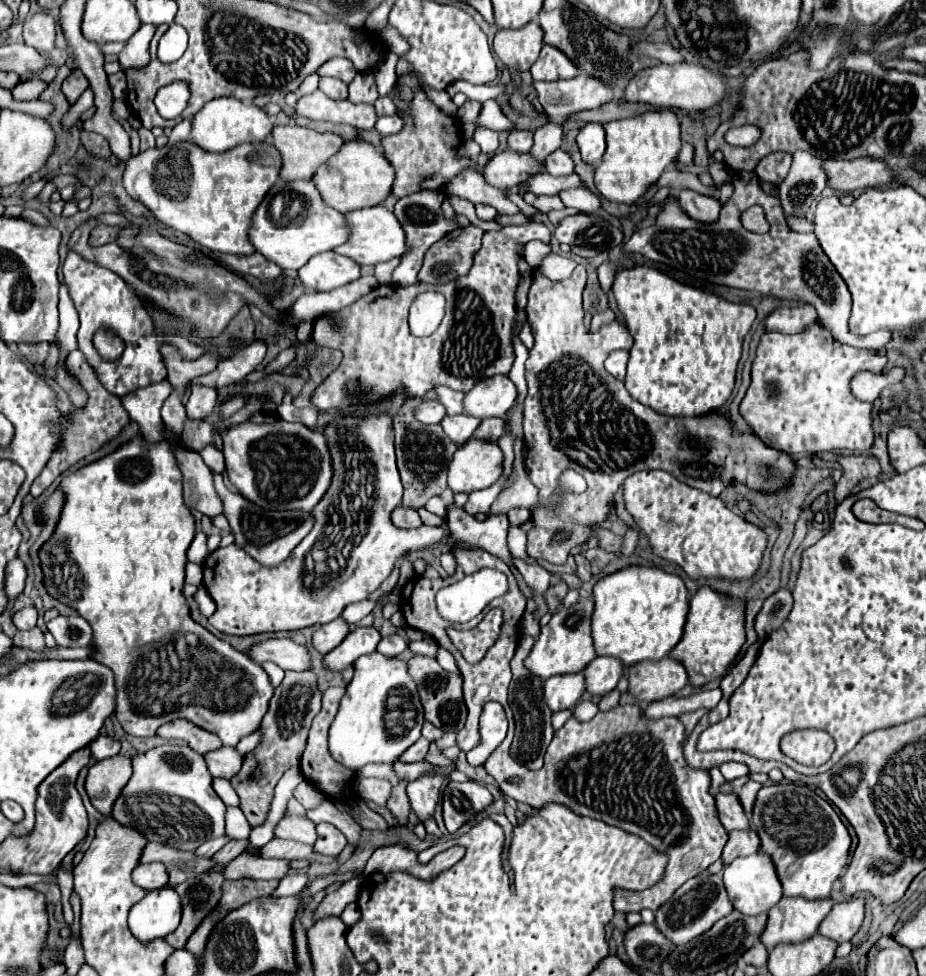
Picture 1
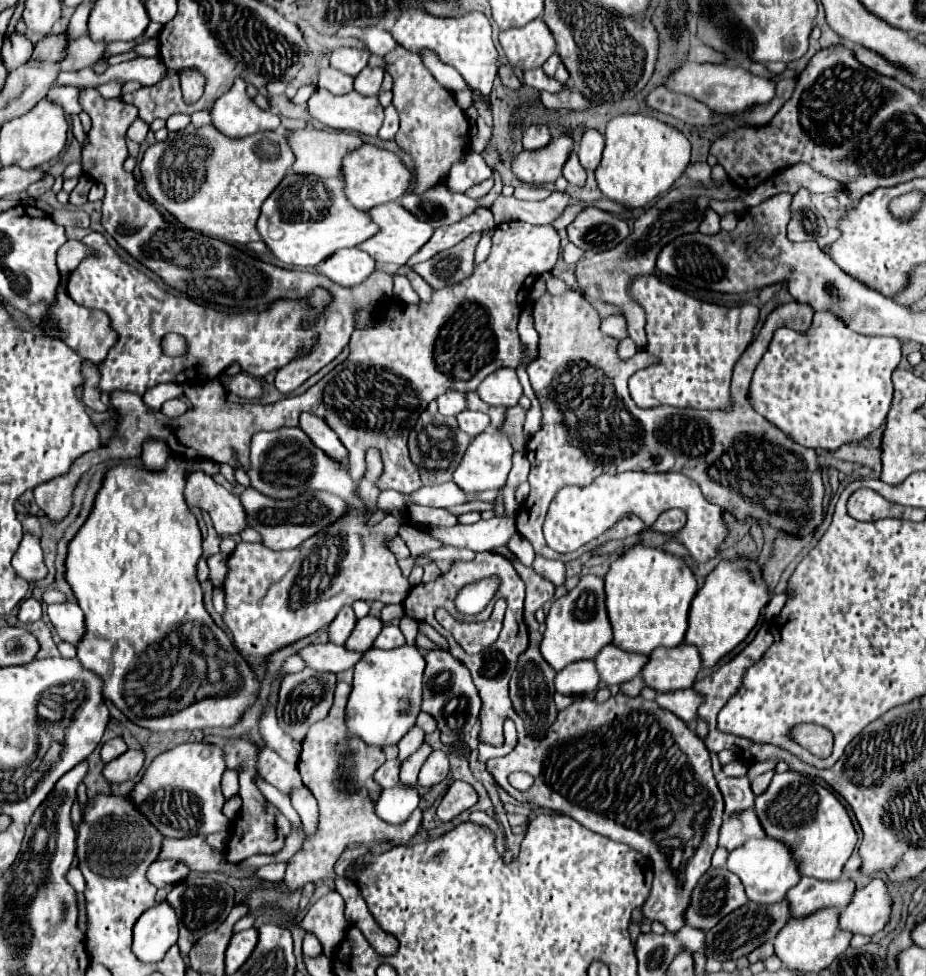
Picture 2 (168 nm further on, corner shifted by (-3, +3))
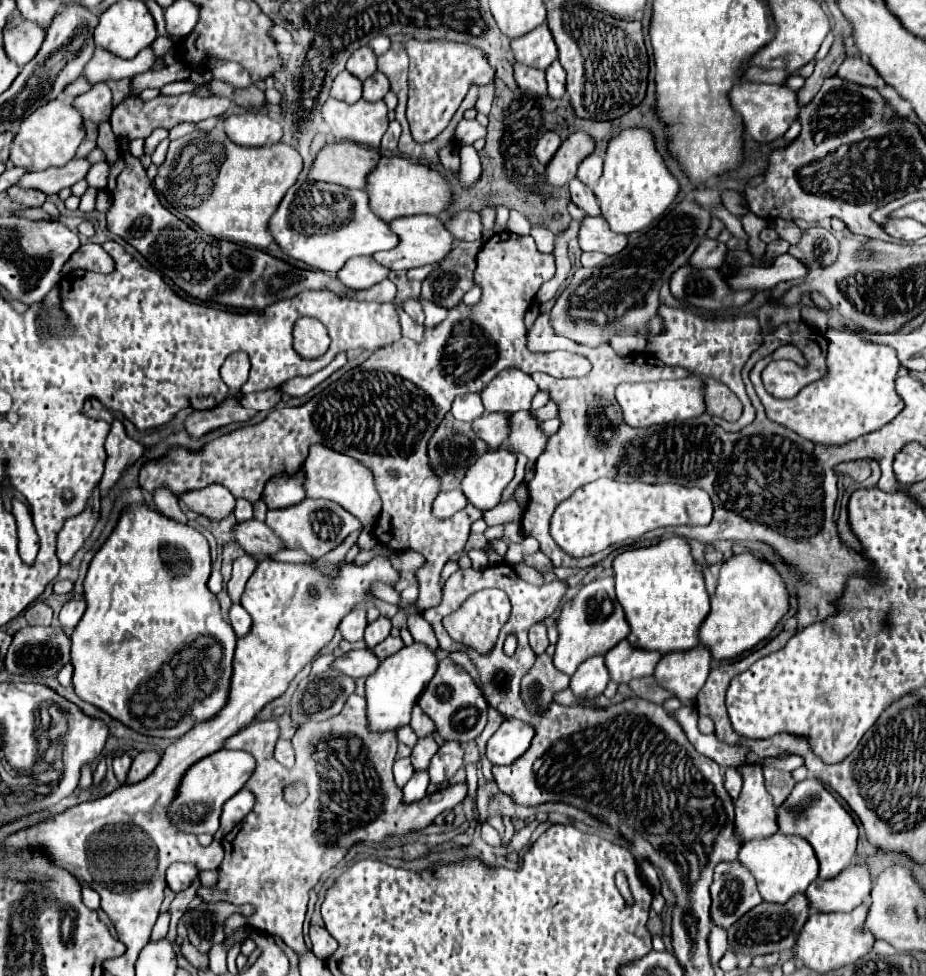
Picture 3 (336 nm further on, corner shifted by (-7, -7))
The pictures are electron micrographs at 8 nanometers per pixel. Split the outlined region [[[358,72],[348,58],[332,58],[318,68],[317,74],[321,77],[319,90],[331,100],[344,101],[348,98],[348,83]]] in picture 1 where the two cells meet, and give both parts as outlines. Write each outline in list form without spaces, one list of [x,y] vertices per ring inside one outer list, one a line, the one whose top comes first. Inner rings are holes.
[[[335,57],[326,61],[325,64],[318,68],[317,74],[320,77],[332,77],[348,85],[349,82],[354,80],[359,70],[354,67],[354,63],[348,58]]]
[[[321,77],[319,82],[319,90],[331,100],[344,101],[348,98],[348,85],[342,80],[332,77]]]

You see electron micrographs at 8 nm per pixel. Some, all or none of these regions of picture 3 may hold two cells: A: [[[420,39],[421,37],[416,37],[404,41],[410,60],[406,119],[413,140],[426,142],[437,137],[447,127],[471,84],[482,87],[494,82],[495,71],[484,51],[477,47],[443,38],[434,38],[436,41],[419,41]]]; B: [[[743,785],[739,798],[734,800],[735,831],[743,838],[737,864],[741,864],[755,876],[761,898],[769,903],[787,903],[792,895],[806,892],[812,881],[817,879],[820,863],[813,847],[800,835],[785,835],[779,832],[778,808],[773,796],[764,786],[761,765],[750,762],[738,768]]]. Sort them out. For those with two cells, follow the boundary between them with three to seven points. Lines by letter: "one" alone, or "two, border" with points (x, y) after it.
A: one
B: two, border (778, 832), (760, 837), (743, 841)

